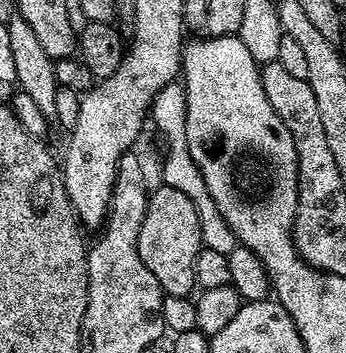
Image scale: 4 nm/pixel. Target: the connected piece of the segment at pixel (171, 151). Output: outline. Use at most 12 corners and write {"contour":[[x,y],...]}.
{"contour":[[158,91],[150,110],[166,139],[163,184],[189,196],[205,248],[230,255],[238,242],[186,143],[186,91]]}

